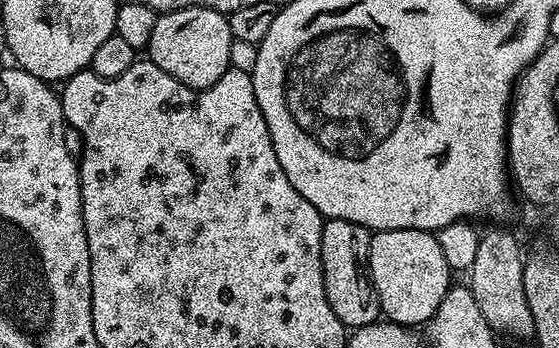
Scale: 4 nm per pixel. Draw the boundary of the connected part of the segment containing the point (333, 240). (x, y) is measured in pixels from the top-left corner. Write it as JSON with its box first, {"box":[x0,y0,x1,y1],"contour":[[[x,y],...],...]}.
{"box":[321,218,382,328],"contour":[[[326,218],[321,223],[321,267],[325,277],[325,291],[327,304],[331,304],[331,312],[339,316],[339,320],[346,328],[366,326],[378,321],[382,317],[381,306],[377,303],[377,293],[372,284],[364,284],[369,277],[369,240],[371,231],[366,226],[355,224],[351,220]]]}

